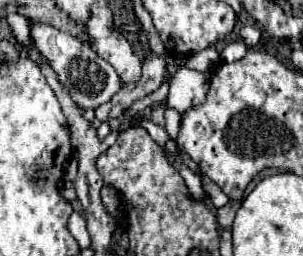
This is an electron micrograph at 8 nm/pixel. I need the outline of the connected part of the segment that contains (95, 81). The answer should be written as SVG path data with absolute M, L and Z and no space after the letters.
M31 22L31 38L39 48L41 56L51 64L53 72L59 76L59 82L71 92L71 98L75 100L75 104L79 104L79 108L83 110L97 108L107 100L111 100L111 96L121 88L121 78L111 68L111 64L99 58L79 38L61 32L51 24L39 24L39 22Z

